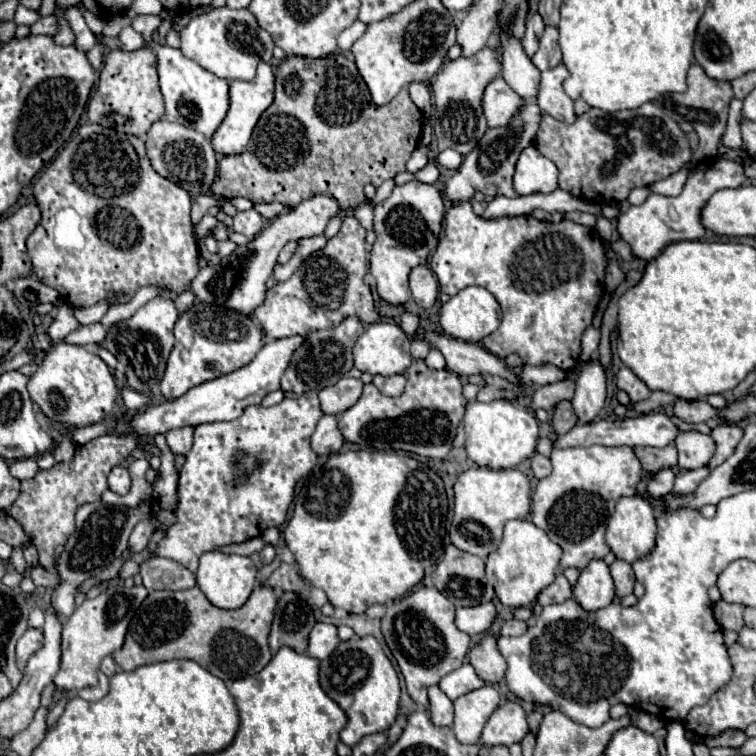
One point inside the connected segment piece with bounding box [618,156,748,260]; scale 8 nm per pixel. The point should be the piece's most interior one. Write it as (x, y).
(660, 220)

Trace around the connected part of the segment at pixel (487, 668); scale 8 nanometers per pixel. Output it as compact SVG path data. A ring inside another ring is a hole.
M484 636L468 654L470 664L474 666L476 674L486 682L486 684L496 684L504 678L506 672L506 660L500 656L496 648L496 638Z

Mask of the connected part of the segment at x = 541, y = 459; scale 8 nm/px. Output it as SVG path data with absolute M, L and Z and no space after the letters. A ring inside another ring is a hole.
M536 454L532 458L532 470L534 470L534 476L536 478L546 478L550 472L552 472L552 464L550 464L550 458L542 456L542 454Z

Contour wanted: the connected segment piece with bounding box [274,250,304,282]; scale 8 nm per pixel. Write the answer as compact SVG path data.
M296 250L294 256L292 256L286 264L276 264L276 266L274 266L274 278L276 278L278 282L288 280L288 278L298 270L298 266L302 264L302 260L304 260L304 258L300 258L300 256L298 256L298 250Z

